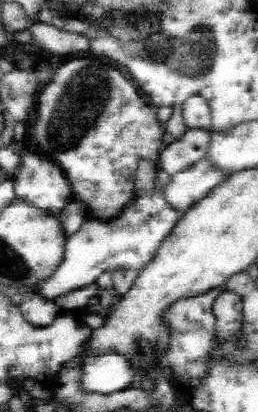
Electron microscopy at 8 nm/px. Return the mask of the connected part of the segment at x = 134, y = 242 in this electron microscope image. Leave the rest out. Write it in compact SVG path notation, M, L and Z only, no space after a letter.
M144 157L139 159L136 165L132 201L124 205L114 218L86 219L79 231L66 238L60 263L56 265L54 273L34 281L32 285L16 287L19 294L23 297L30 296L55 302L58 297L64 297L72 291L92 285L104 271L112 273L119 269L136 271L144 269L144 266L156 255L159 245L172 233L172 229L176 229L176 223L182 217L182 213L172 209L160 196L160 190L156 188L157 169L156 161Z

